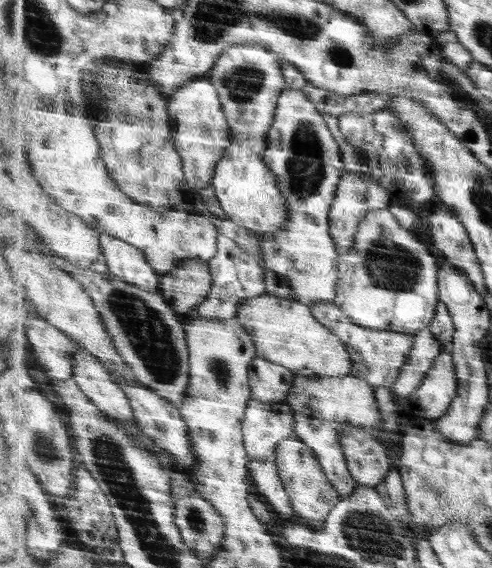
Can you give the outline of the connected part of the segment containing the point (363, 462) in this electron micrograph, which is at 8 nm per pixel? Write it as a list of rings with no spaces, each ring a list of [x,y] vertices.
[[[344,430],[340,439],[357,484],[378,486],[390,476],[392,456],[368,430]]]

